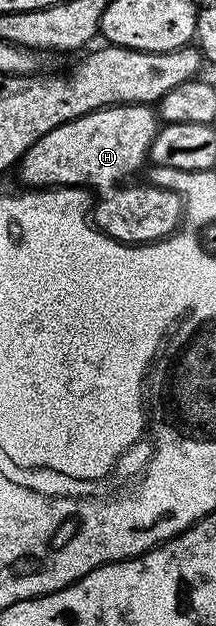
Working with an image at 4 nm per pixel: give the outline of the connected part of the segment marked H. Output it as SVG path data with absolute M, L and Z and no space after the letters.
M113 104L98 112L89 112L72 122L64 122L64 126L56 126L56 130L48 130L44 138L40 138L23 155L16 165L16 173L30 190L42 190L47 186L69 186L85 188L96 199L92 204L92 223L99 232L108 238L119 240L121 244L141 246L154 244L179 231L184 220L184 200L177 191L169 188L157 188L156 185L122 184L130 180L147 163L150 147L160 127L160 117L148 104Z

